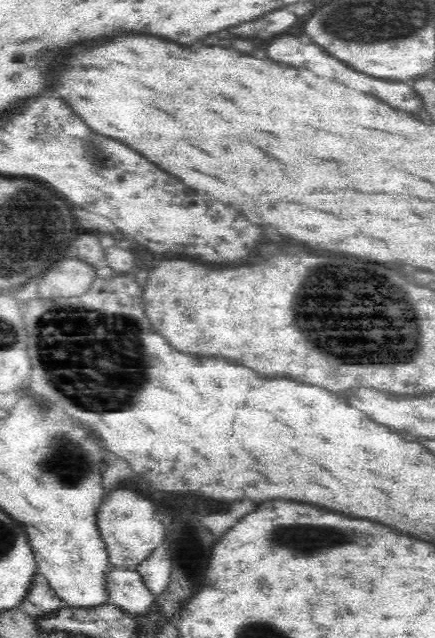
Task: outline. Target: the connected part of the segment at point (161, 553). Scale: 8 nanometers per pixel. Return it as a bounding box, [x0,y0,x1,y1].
[135,545,171,597]

